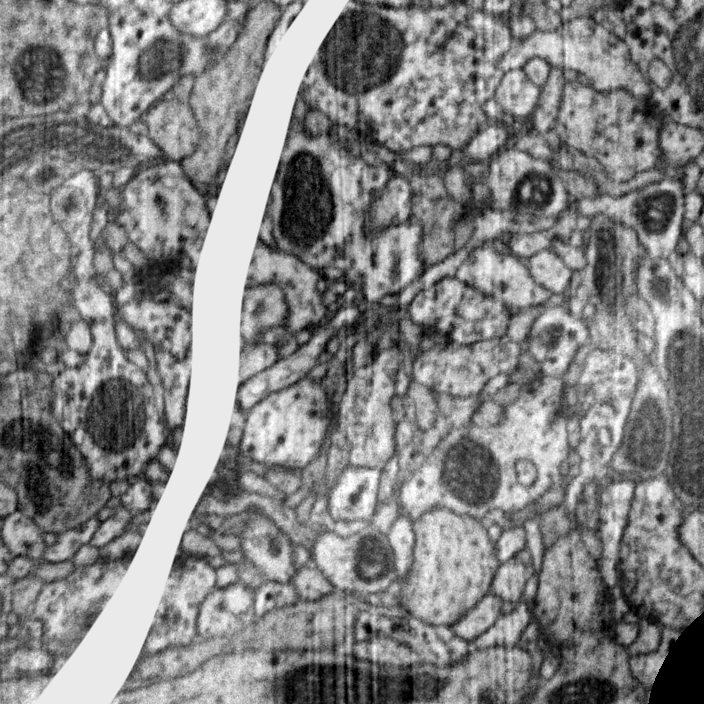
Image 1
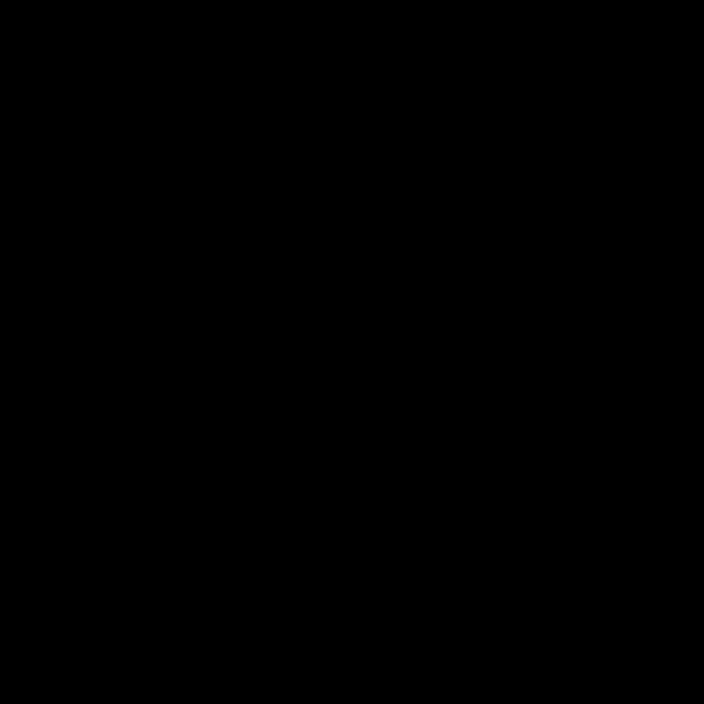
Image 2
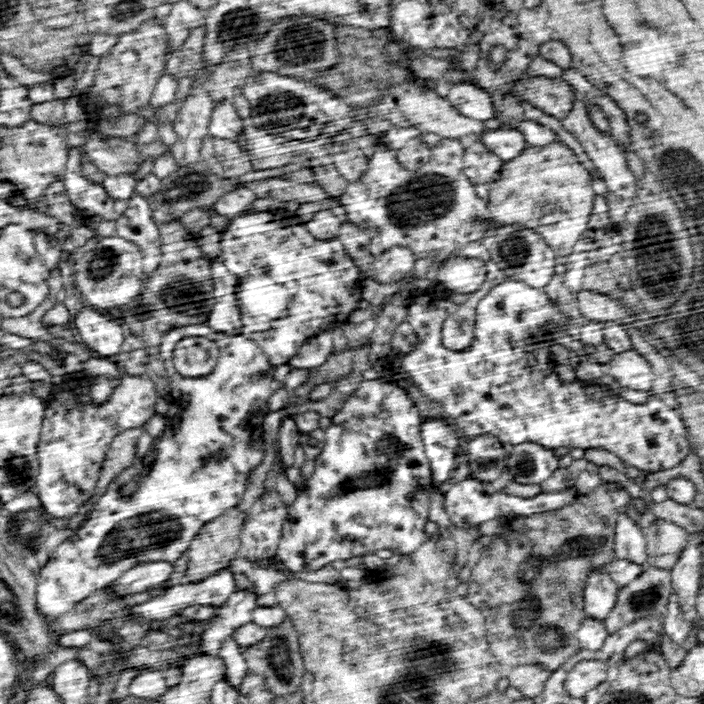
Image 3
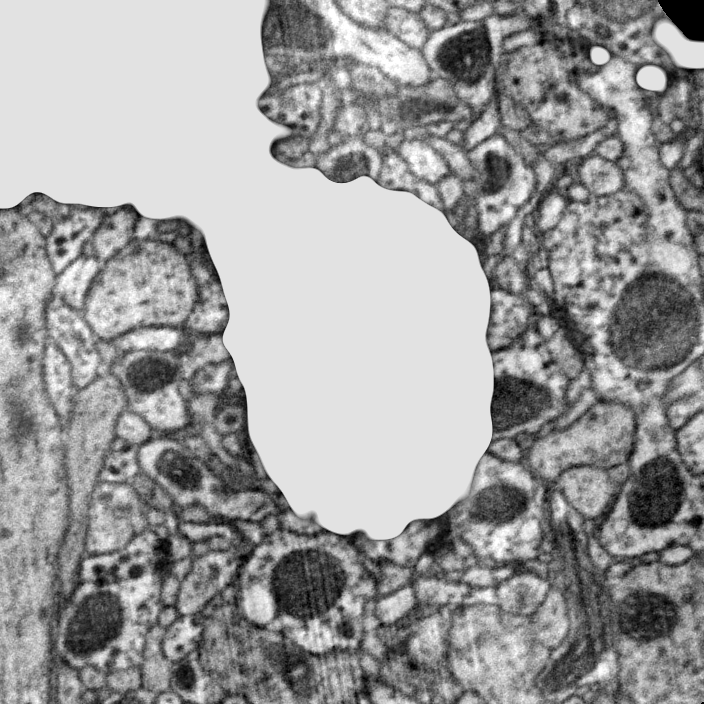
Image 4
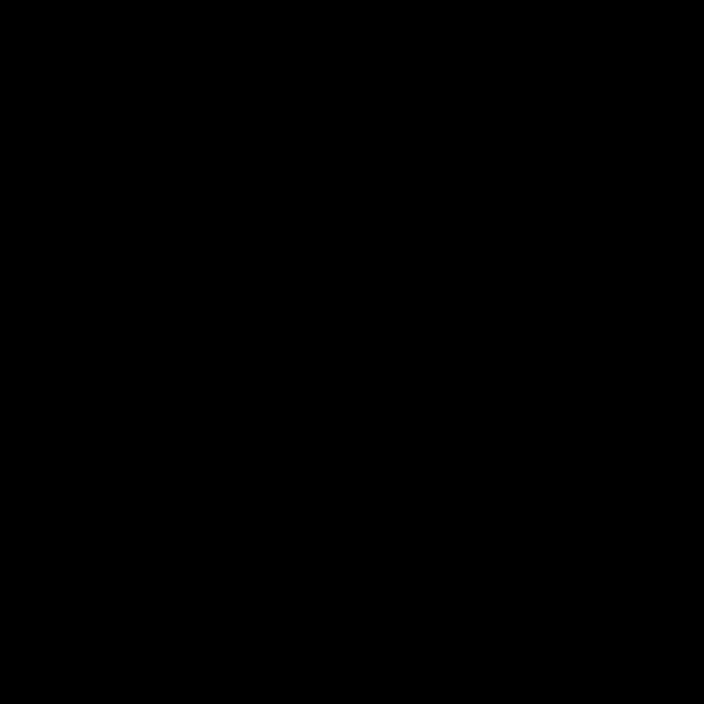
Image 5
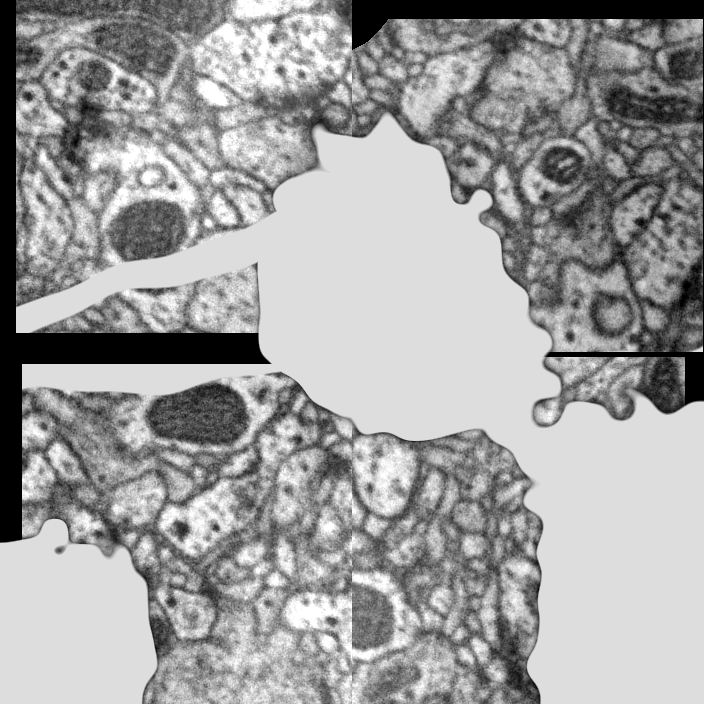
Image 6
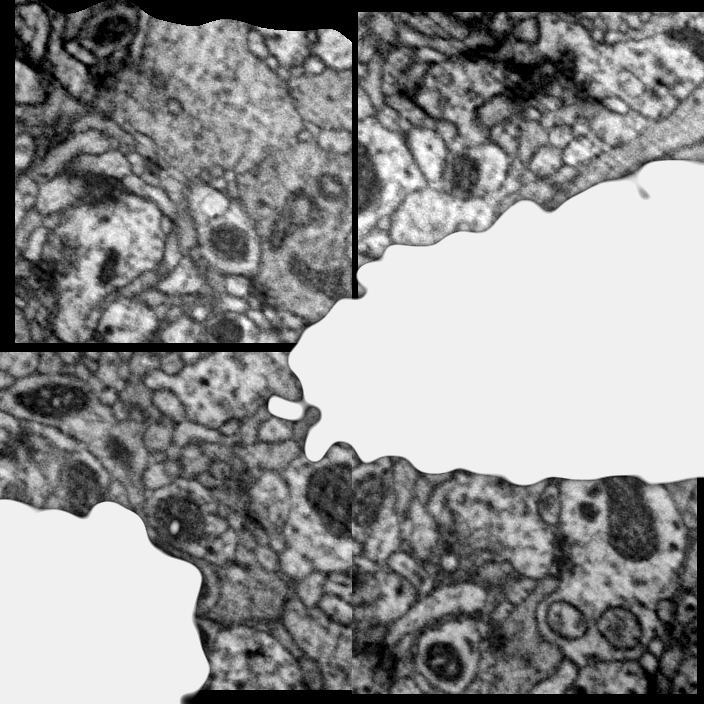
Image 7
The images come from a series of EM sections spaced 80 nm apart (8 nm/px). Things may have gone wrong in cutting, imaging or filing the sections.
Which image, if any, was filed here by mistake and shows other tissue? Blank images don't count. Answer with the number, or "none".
none

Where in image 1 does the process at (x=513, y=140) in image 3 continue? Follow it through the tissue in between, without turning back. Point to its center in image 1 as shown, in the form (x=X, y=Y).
(x=484, y=613)

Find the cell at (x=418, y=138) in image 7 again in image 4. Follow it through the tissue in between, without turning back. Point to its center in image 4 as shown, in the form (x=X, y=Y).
(x=163, y=339)

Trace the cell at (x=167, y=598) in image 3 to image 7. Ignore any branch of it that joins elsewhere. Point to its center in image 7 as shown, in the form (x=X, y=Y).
(x=26, y=88)

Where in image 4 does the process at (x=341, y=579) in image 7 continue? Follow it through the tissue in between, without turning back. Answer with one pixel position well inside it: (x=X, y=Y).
(x=115, y=233)

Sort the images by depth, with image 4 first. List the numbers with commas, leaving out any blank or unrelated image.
4, 1, 6, 7, 3

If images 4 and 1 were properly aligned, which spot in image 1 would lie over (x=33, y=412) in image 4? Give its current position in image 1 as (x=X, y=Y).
(x=335, y=679)

